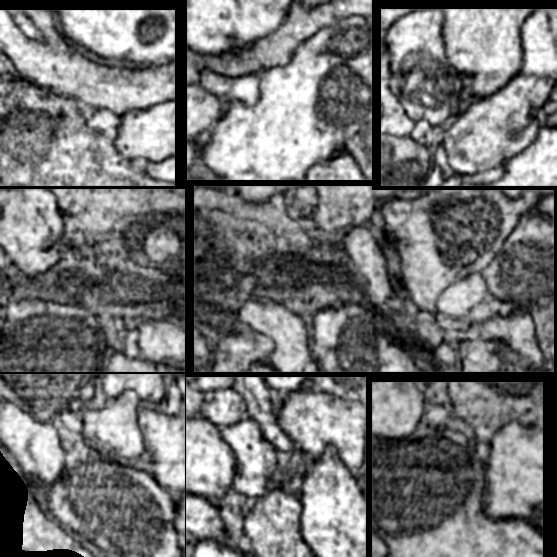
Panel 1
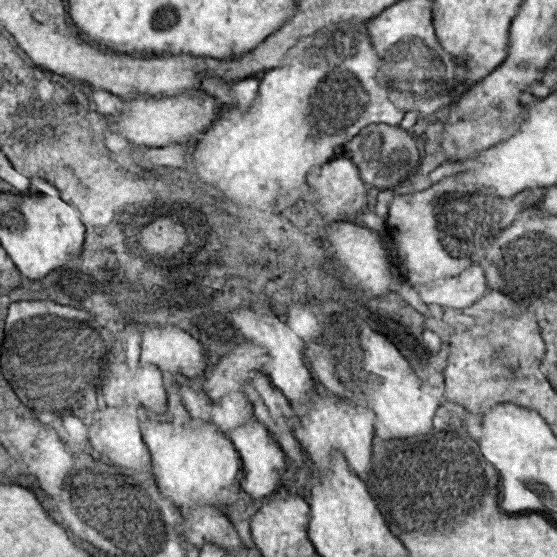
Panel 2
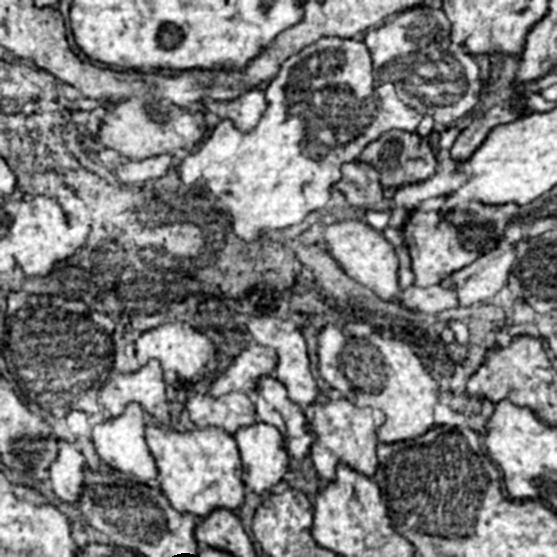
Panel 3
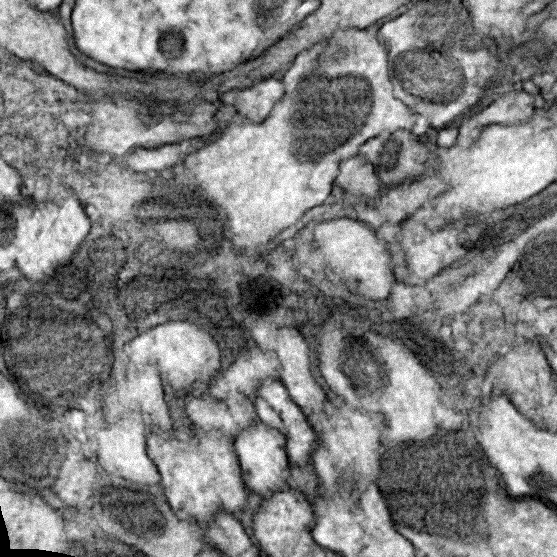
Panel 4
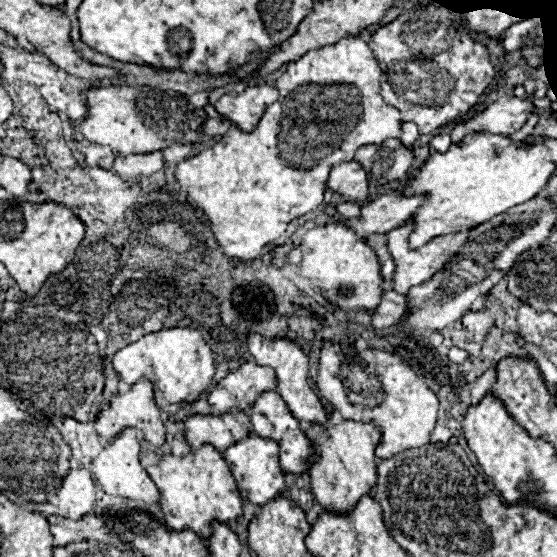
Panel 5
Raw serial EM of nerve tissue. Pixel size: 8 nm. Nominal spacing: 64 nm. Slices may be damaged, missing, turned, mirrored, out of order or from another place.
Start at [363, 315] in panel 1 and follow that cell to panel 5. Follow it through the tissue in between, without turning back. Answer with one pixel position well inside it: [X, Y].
[372, 385]

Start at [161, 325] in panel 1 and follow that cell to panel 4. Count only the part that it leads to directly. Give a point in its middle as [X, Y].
[185, 356]

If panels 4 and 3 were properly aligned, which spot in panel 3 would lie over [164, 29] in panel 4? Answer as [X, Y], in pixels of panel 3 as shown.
[162, 27]

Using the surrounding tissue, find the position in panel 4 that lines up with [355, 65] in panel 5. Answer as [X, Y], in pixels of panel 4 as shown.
[362, 59]

